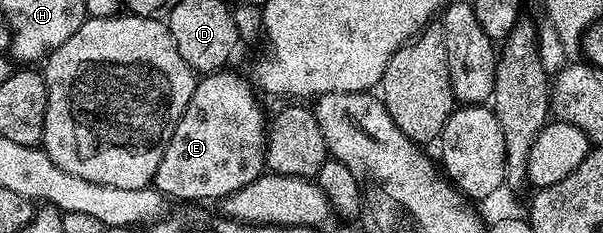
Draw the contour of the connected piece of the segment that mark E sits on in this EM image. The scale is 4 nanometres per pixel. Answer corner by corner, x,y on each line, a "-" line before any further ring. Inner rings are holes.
216,72
200,77
195,84
195,91
189,100
189,104
185,108
185,112
181,116
181,120
177,124
177,128
173,128
173,136
169,140
169,144
165,148
165,152
161,156
161,164
157,164
157,172
155,173
154,189
160,190
168,199
184,198
187,202
203,202
206,198
216,198
222,200
237,192
241,188
245,188
249,183
260,178
265,170
265,147
267,144
267,136
265,133
265,118
263,122
263,114
259,111
259,106
255,103
256,91
245,86
235,75
227,74
228,72

